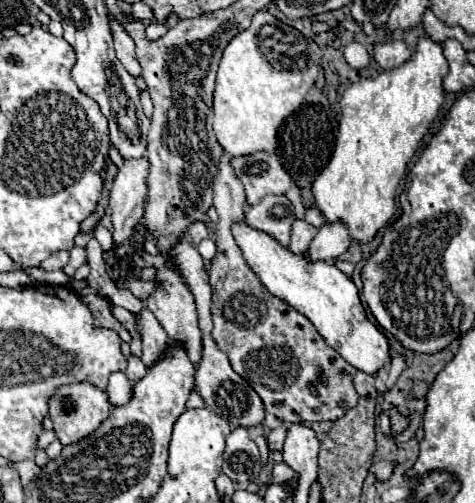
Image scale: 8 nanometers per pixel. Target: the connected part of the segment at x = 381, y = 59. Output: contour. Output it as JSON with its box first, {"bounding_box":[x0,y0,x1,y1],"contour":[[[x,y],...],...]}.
{"bounding_box":[374,38,412,70],"contour":[[[396,38],[374,44],[374,60],[384,70],[392,70],[392,68],[404,64],[410,58],[410,54],[412,54],[410,48],[402,40],[396,40]]]}

